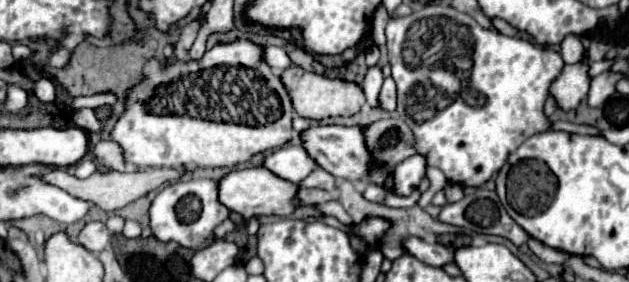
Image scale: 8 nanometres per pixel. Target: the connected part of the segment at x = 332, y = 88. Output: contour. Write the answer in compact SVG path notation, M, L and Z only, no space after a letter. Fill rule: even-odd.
M296 65L284 69L282 75L280 75L280 81L284 83L284 87L286 87L286 91L292 99L294 111L300 117L306 117L306 119L320 121L320 119L326 119L326 117L354 115L354 113L360 111L360 107L366 101L360 85L350 83L350 81L342 81L342 79L326 79L324 75L304 71L302 67L296 67Z

